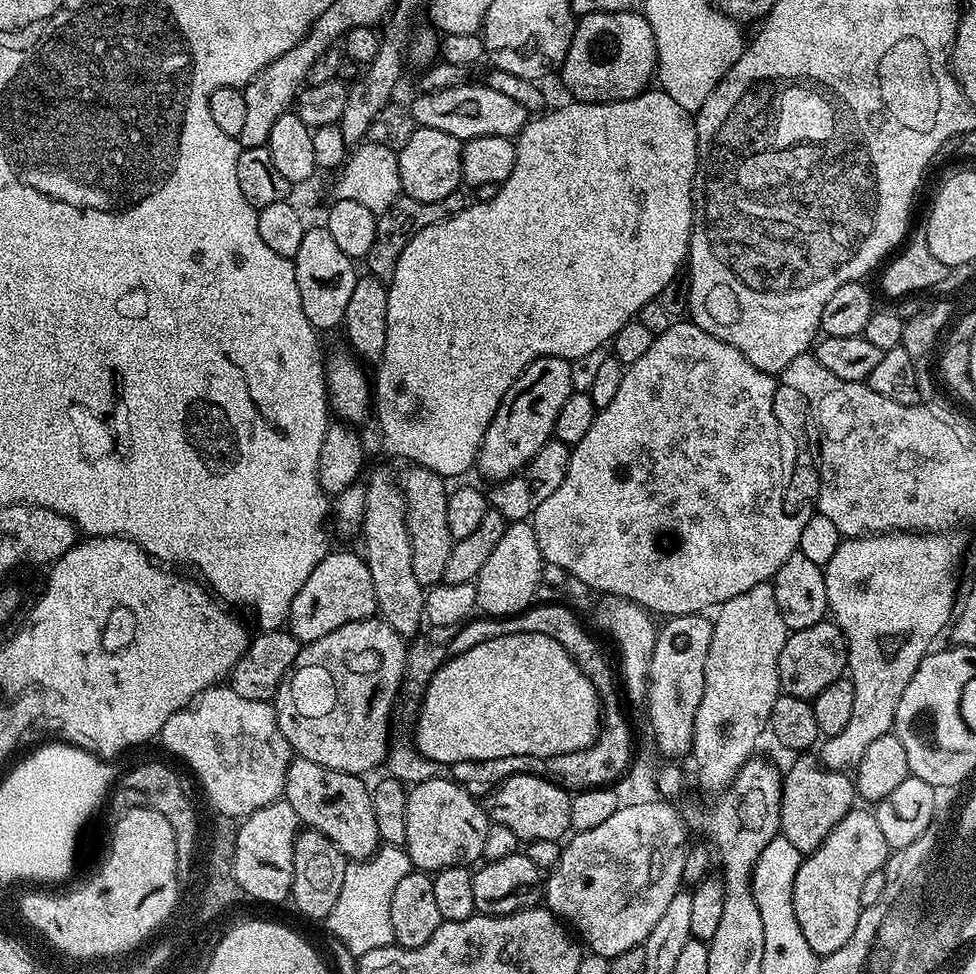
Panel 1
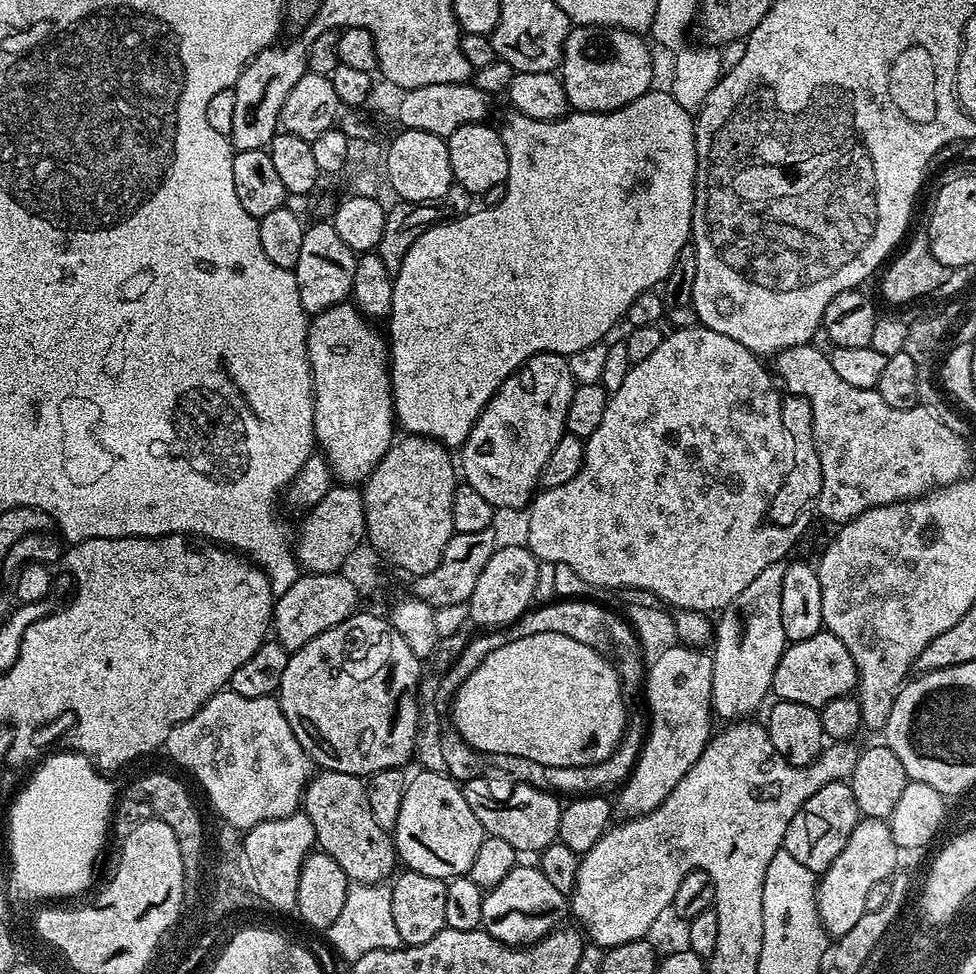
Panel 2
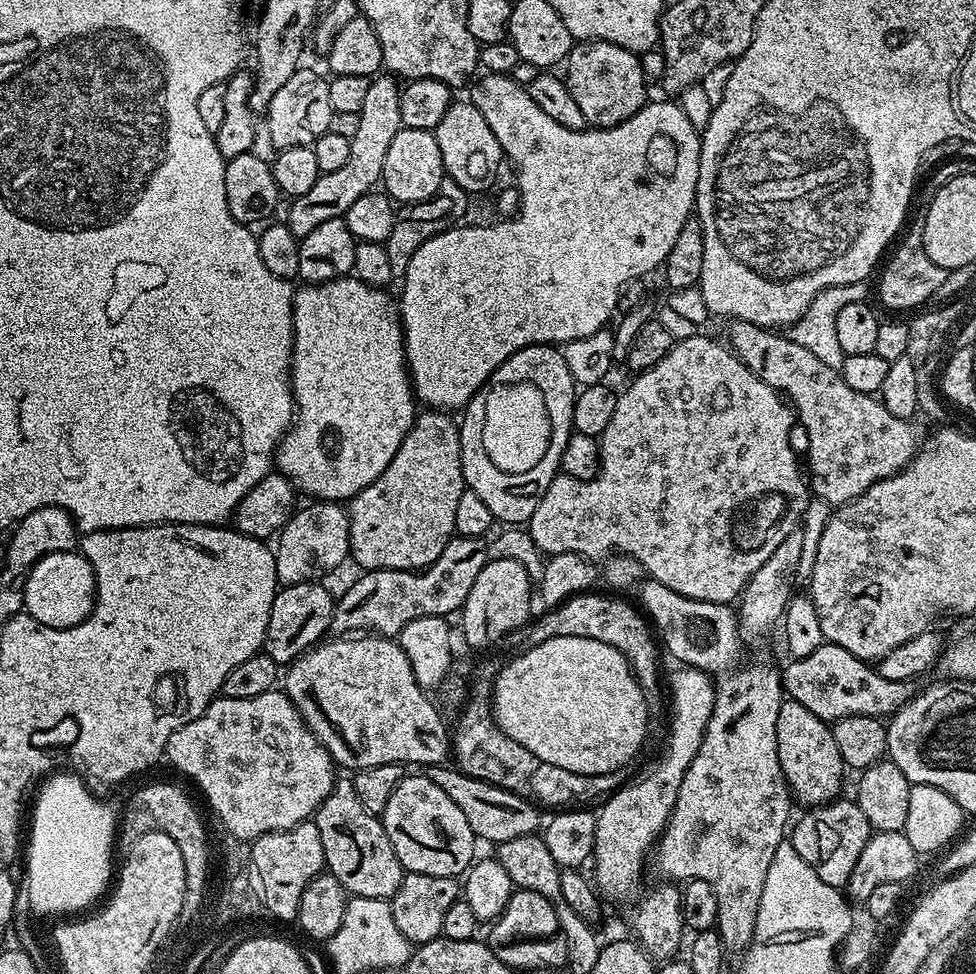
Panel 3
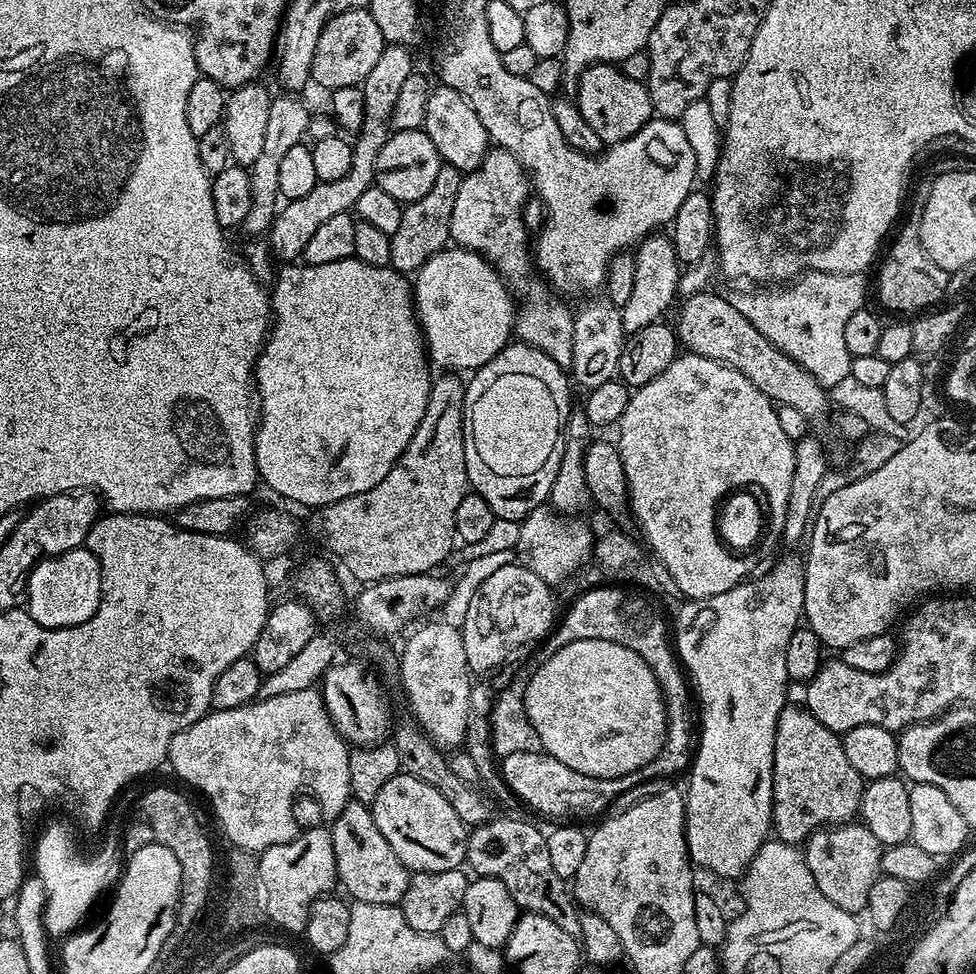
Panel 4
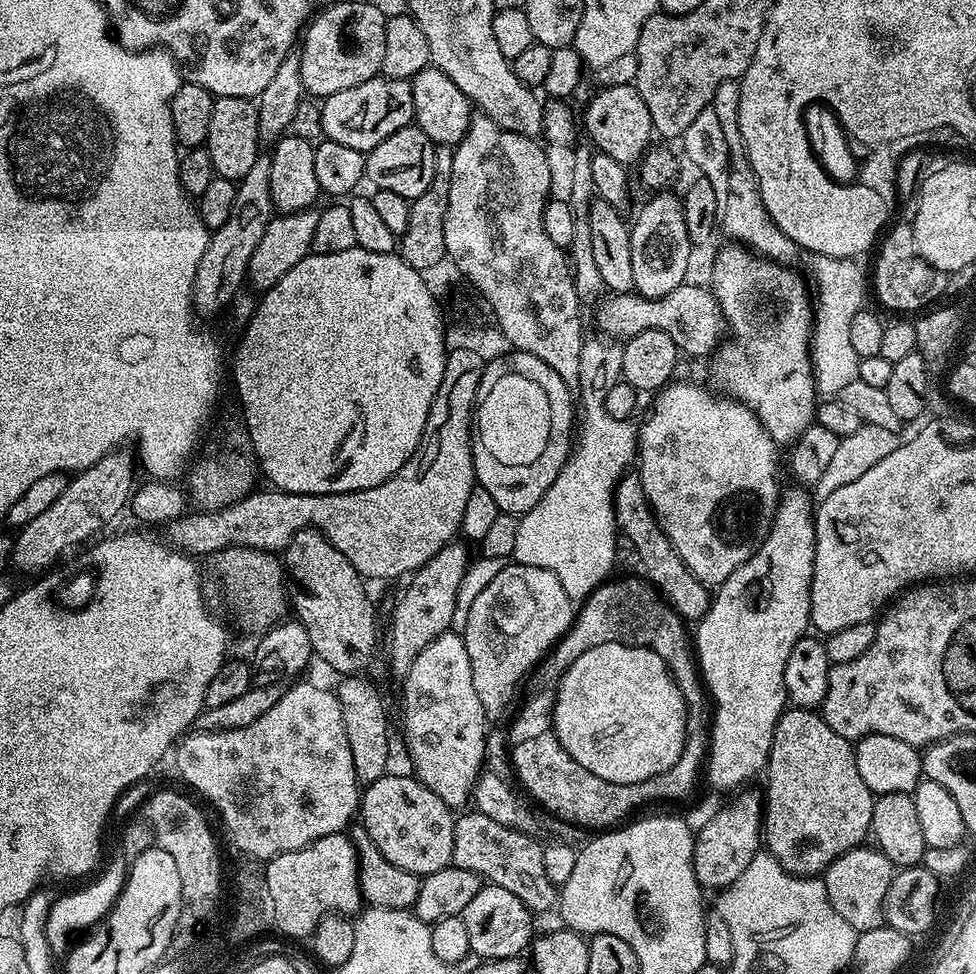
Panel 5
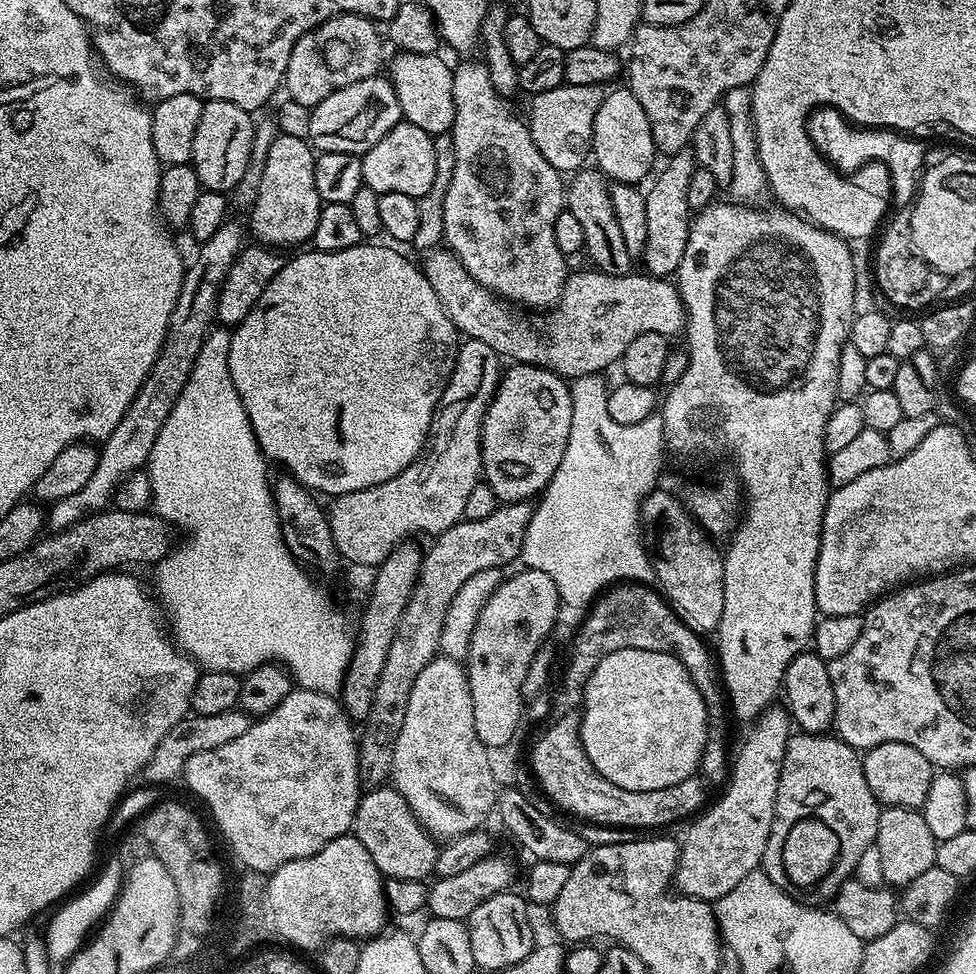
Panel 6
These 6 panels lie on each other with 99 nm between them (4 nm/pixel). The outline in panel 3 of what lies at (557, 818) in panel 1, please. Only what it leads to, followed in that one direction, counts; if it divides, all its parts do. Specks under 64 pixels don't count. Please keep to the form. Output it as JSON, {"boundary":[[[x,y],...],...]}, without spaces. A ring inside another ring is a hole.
{"boundary":[[[432,766],[427,769],[426,775],[434,782],[434,786],[439,786],[457,804],[458,810],[462,810],[466,822],[470,822],[470,830],[474,830],[477,841],[489,840],[492,846],[499,846],[502,842],[510,842],[510,838],[531,836],[541,827],[542,819],[540,820],[539,814],[536,813],[537,805],[531,799],[523,800],[516,792],[507,792],[496,784],[487,784],[487,779],[468,776],[455,766]]]}

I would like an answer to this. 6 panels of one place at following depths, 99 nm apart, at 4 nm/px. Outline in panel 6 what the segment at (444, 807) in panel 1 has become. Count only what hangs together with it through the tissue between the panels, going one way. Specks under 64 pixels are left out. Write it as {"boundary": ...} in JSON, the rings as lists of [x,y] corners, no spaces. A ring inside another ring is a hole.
{"boundary":[[[391,786],[368,788],[356,807],[351,831],[374,858],[381,876],[389,879],[427,881],[436,870],[438,844],[410,810],[406,798]]]}

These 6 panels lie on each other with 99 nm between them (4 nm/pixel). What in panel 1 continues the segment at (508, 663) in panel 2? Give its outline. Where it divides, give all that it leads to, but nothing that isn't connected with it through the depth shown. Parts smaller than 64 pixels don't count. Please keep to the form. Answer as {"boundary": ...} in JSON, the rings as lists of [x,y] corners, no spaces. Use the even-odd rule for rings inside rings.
{"boundary":[[[519,632],[518,634],[506,634],[502,638],[490,638],[478,646],[474,646],[474,650],[466,650],[466,654],[446,659],[430,679],[429,685],[426,686],[423,708],[417,716],[415,746],[417,752],[420,752],[426,759],[448,765],[458,763],[460,760],[484,761],[518,755],[534,755],[547,761],[550,756],[587,750],[599,736],[601,723],[600,695],[596,693],[596,687],[592,685],[590,678],[586,678],[586,674],[582,674],[582,670],[576,665],[574,658],[570,658],[570,654],[566,650],[562,650],[562,646],[558,646],[558,642],[554,642],[554,638],[550,638],[546,634]]]}

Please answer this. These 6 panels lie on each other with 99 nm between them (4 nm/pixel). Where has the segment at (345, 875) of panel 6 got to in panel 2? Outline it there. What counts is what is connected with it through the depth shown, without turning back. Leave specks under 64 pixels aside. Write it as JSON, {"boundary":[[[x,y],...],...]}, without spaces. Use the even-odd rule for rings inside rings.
{"boundary":[[[297,810],[286,818],[258,822],[258,826],[243,833],[243,840],[250,878],[258,885],[261,901],[280,912],[291,913],[298,902],[298,874],[302,874],[302,862],[317,847],[314,822],[310,822],[304,811]]]}

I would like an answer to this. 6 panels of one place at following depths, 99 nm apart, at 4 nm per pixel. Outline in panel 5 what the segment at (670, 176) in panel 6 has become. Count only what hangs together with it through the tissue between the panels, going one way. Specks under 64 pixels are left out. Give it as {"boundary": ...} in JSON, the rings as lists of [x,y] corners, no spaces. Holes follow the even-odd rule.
{"boundary":[[[660,190],[645,202],[640,213],[630,224],[630,263],[634,269],[634,291],[637,296],[645,296],[647,300],[662,298],[670,294],[670,290],[678,290],[680,284],[689,279],[688,263],[692,260],[694,245],[690,242],[690,234],[686,234],[686,214],[682,214],[682,199],[672,192]]]}

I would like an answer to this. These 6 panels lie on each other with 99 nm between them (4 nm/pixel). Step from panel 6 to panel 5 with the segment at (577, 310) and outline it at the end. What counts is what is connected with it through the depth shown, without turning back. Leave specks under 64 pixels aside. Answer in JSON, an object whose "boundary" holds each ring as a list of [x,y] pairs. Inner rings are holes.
{"boundary":[[[692,283],[680,284],[678,290],[670,290],[670,294],[653,300],[637,296],[635,291],[605,295],[599,301],[600,320],[608,331],[605,333],[612,338],[627,338],[637,336],[642,330],[662,330],[662,334],[670,334],[670,338],[674,338],[683,355],[685,352],[688,356],[711,357],[722,340],[720,307],[707,287],[699,288]]]}

